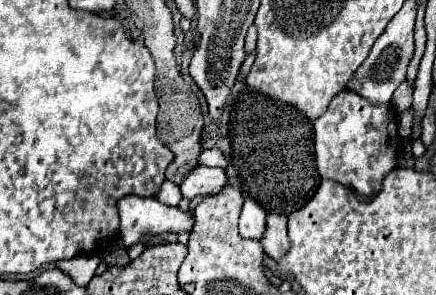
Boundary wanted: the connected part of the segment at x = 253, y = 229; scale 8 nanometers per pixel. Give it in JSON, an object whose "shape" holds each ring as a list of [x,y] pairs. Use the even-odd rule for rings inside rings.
{"shape":[[[251,198],[245,200],[243,204],[243,212],[239,218],[239,232],[243,238],[253,238],[253,240],[261,240],[263,232],[265,232],[265,218],[267,212]]]}

